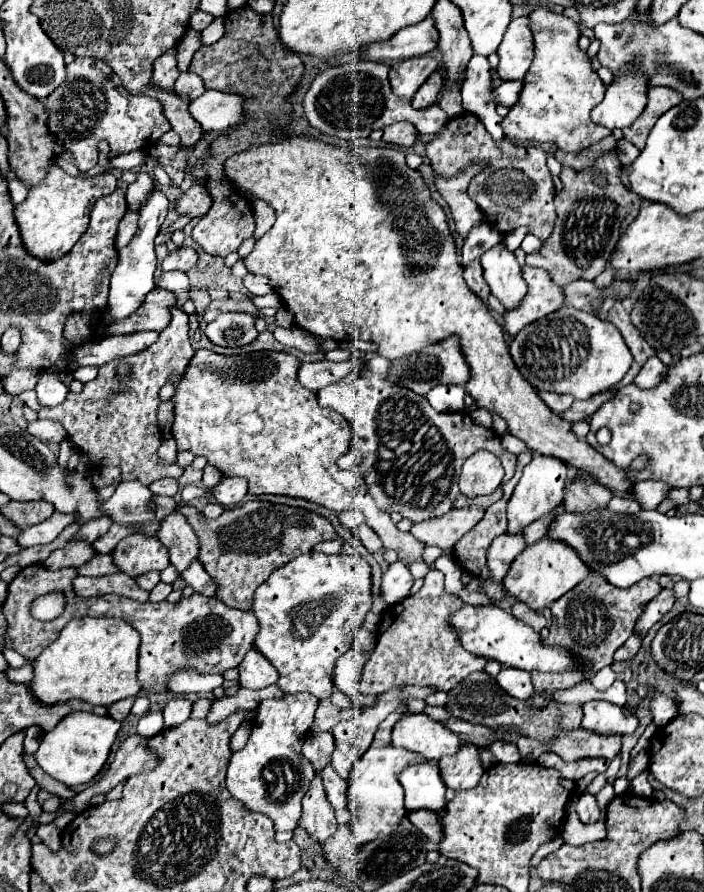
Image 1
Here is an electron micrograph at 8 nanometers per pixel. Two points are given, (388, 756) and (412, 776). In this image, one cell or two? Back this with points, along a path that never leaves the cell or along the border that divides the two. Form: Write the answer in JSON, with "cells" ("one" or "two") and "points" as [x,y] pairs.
{"cells":"two","points":[[408,812],[404,804],[404,787],[401,785],[398,776],[404,771],[404,768],[410,767],[414,764],[430,762]]}

